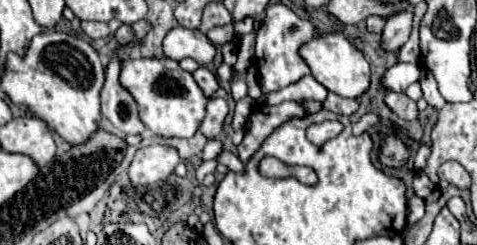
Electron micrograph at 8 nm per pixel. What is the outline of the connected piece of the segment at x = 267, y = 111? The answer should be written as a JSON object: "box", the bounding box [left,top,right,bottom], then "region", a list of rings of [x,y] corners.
{"box":[237,101,307,163],"region":[[[257,101],[253,105],[253,111],[249,115],[247,127],[245,127],[245,137],[241,145],[237,147],[239,159],[247,163],[251,155],[261,147],[261,143],[277,129],[281,123],[285,123],[291,117],[307,117],[307,111],[299,101],[285,101],[281,105],[267,105]]]}

